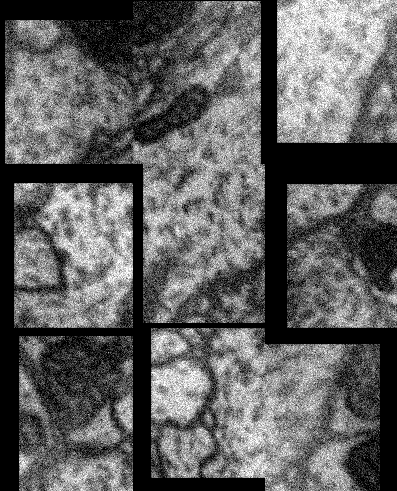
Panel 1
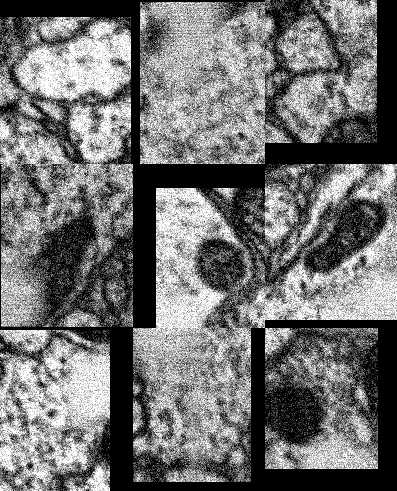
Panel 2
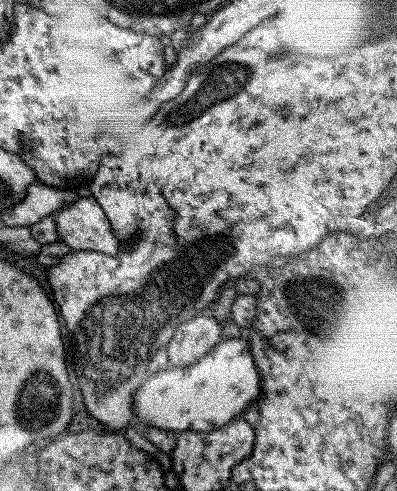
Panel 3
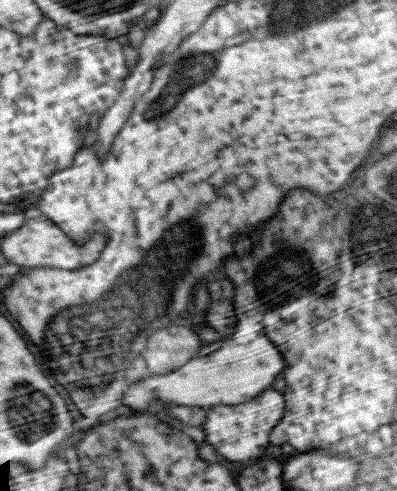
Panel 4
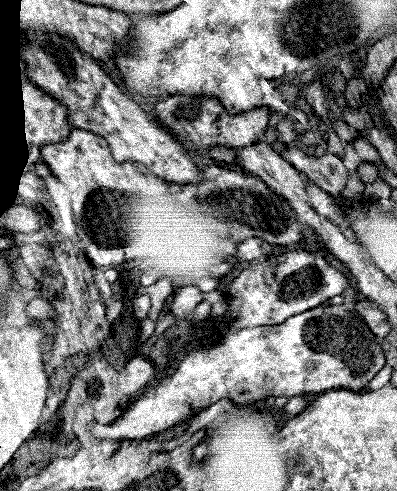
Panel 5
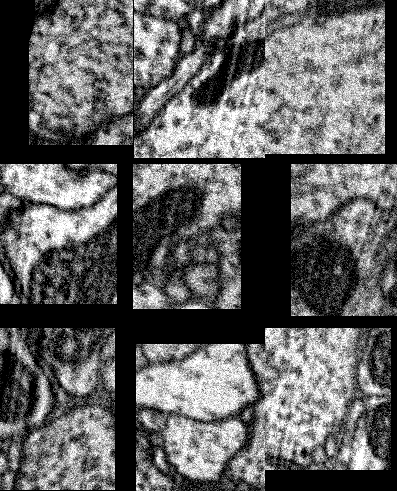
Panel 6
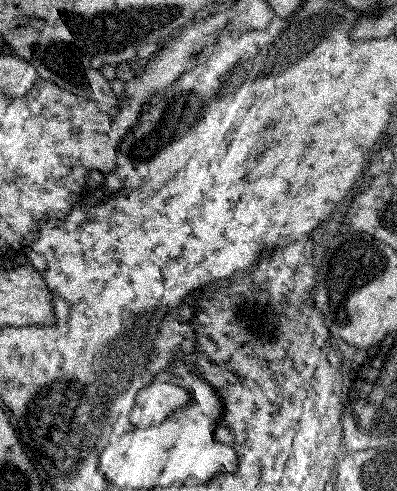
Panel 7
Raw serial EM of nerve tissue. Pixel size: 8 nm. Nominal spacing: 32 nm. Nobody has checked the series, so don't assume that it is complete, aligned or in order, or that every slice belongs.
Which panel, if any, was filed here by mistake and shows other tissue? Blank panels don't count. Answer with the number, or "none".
5

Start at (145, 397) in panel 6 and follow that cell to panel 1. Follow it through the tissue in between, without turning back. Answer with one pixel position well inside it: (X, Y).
(177, 395)

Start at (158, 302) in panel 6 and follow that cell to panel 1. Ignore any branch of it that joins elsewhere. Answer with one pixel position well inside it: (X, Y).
(165, 345)

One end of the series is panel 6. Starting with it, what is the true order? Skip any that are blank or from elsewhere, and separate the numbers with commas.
6, 4, 3, 2, 7, 1

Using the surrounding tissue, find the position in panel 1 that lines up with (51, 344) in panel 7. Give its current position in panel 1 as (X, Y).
(63, 311)

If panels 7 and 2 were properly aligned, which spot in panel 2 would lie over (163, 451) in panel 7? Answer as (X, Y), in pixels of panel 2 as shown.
(70, 66)

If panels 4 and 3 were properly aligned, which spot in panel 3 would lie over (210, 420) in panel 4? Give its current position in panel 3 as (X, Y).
(179, 447)

